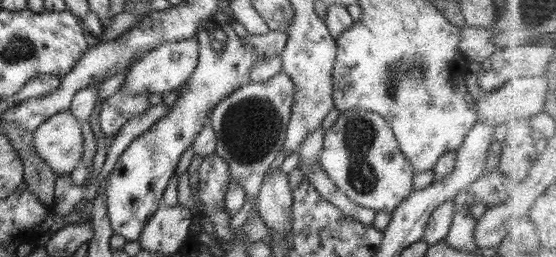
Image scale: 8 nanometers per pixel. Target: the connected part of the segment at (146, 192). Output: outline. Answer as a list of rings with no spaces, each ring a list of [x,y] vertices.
[[[202,19],[198,24],[195,34],[199,47],[198,64],[190,78],[180,86],[178,100],[162,119],[130,142],[106,179],[106,213],[112,231],[125,237],[127,241],[138,241],[148,219],[162,206],[166,185],[175,174],[182,153],[194,143],[198,132],[207,124],[206,115],[209,115],[210,109],[214,109],[214,105],[226,99],[234,89],[241,87],[240,77],[248,76],[255,62],[266,57],[255,55],[254,50],[242,42],[242,38],[234,32],[229,22],[220,25],[228,37],[223,43],[224,49],[220,52],[214,51],[205,28],[206,22],[206,19]]]

